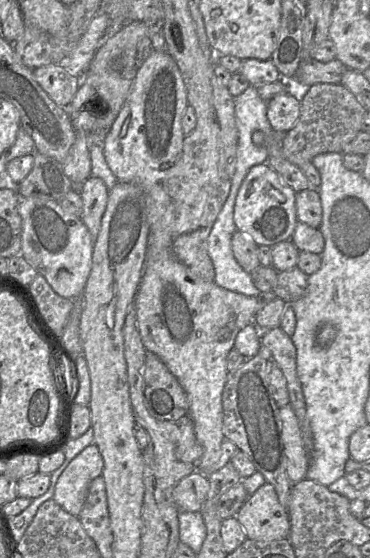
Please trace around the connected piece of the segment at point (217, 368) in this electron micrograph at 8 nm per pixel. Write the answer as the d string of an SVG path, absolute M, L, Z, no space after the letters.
M153 49L140 63L102 147L117 180L136 183L145 195L150 230L145 267L134 299L137 327L146 351L161 359L186 393L188 416L203 448L197 470L203 473L216 464L225 440L222 393L228 377L227 355L234 348L238 333L254 323L265 300L205 281L173 255L173 205L165 181L167 171L182 153L185 137L182 117L187 106L187 89L177 62L167 50Z

